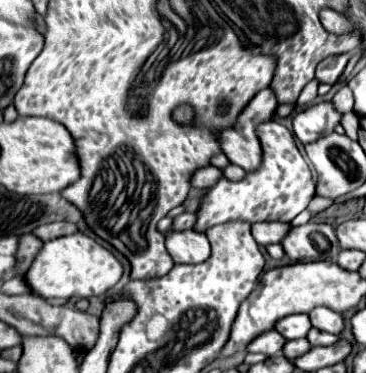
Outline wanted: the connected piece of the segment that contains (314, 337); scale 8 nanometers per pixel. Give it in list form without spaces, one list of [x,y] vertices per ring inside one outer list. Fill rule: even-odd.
[[[311,329],[309,335],[307,335],[307,339],[309,339],[309,343],[313,347],[317,347],[317,345],[333,345],[333,343],[337,343],[339,335],[325,333],[325,331],[319,331],[319,329]]]

